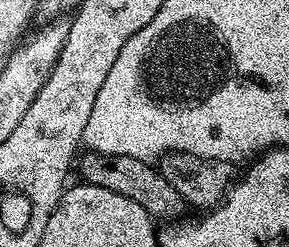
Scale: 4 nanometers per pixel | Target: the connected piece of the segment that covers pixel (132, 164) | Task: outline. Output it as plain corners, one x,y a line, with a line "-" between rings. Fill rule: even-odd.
82,153
76,159
75,170
81,173
80,181
90,186
111,188
111,192
119,192
119,196
127,196
127,200
135,200
135,204
143,204
147,212
155,220
177,220
187,210
187,203
160,172
156,165
150,164
146,159
135,156
115,156
114,154
-
81,158
81,159
80,159
-
181,214
181,215
180,215

